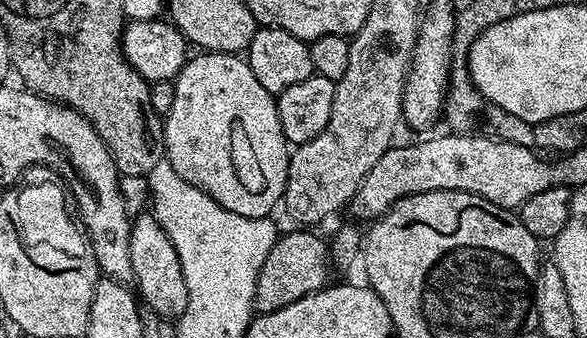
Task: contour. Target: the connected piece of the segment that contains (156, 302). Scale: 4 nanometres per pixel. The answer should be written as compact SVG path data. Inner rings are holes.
M151 215L137 216L132 222L130 263L134 267L135 288L138 290L143 304L151 312L165 319L176 319L186 311L188 292L182 263L178 259L178 251L166 235L166 231L162 231L156 218Z

